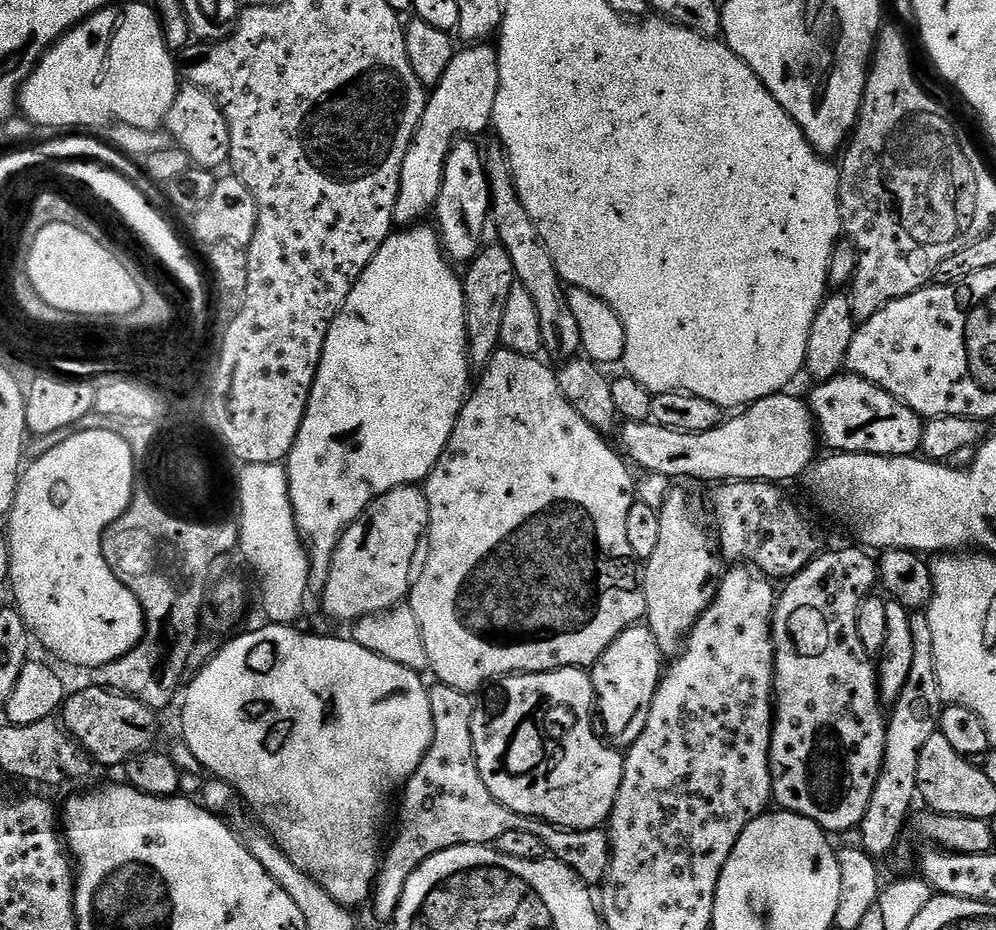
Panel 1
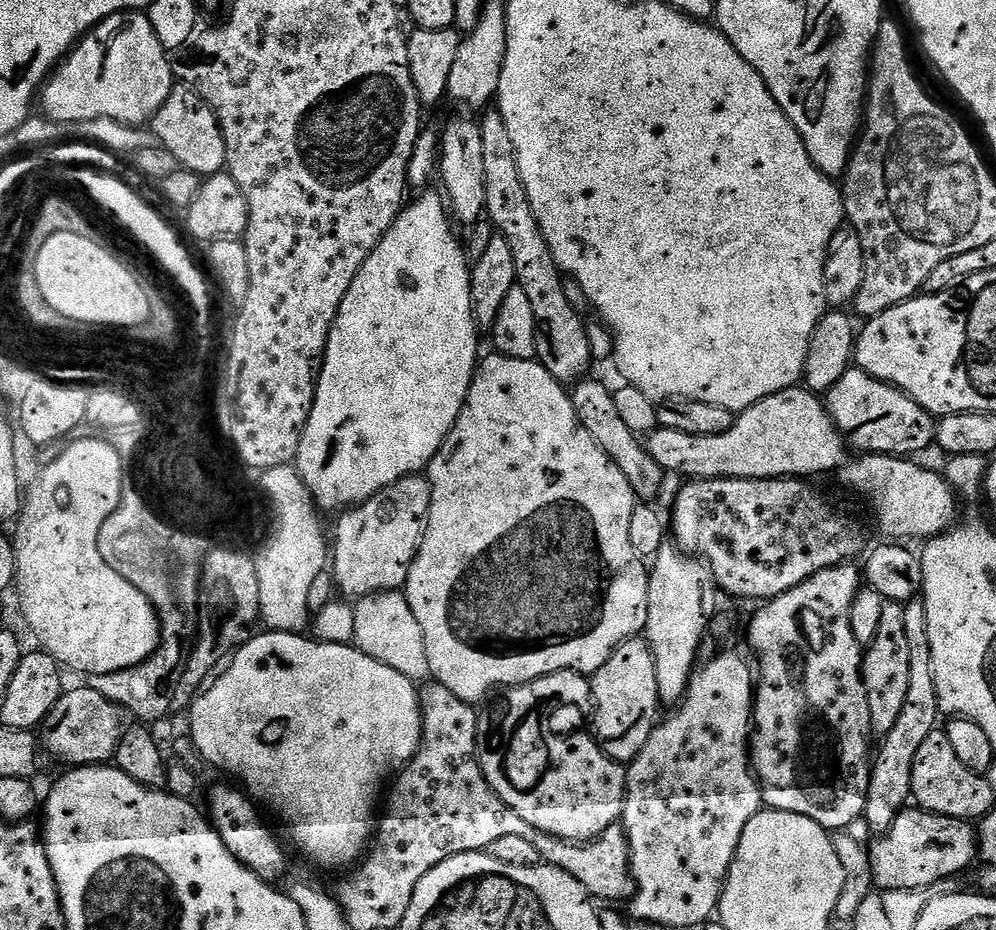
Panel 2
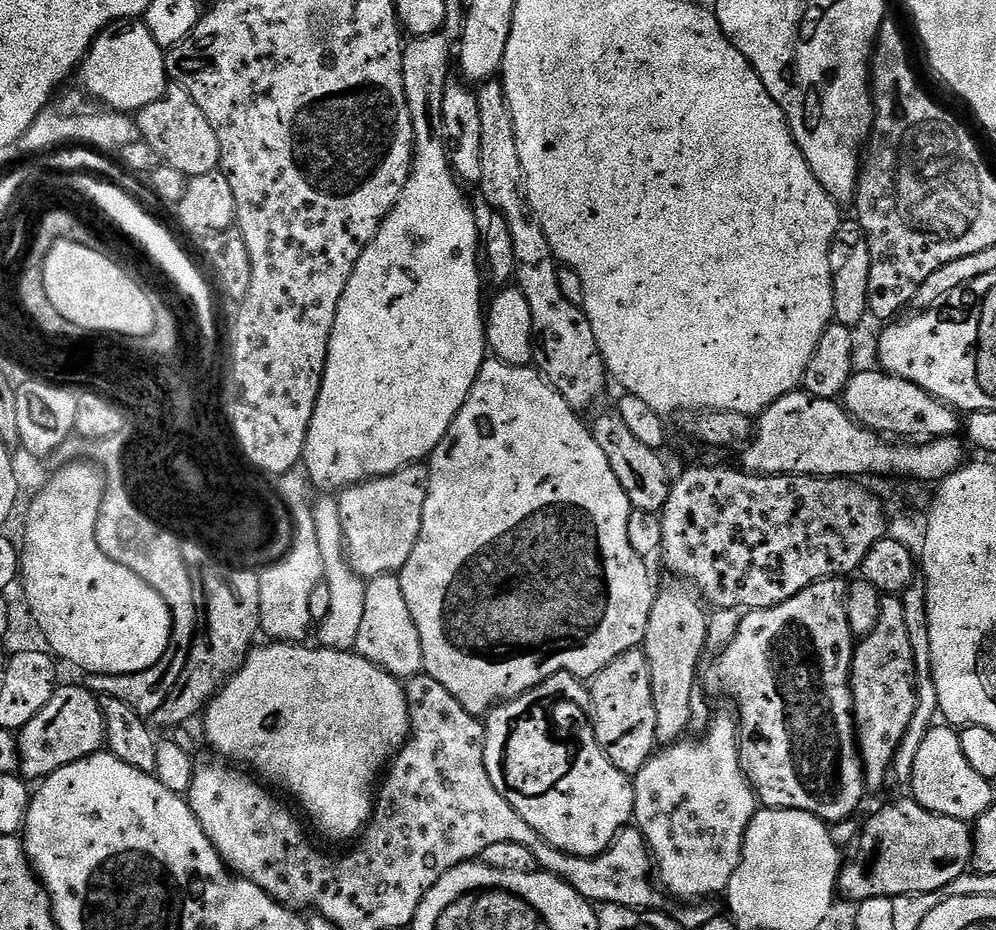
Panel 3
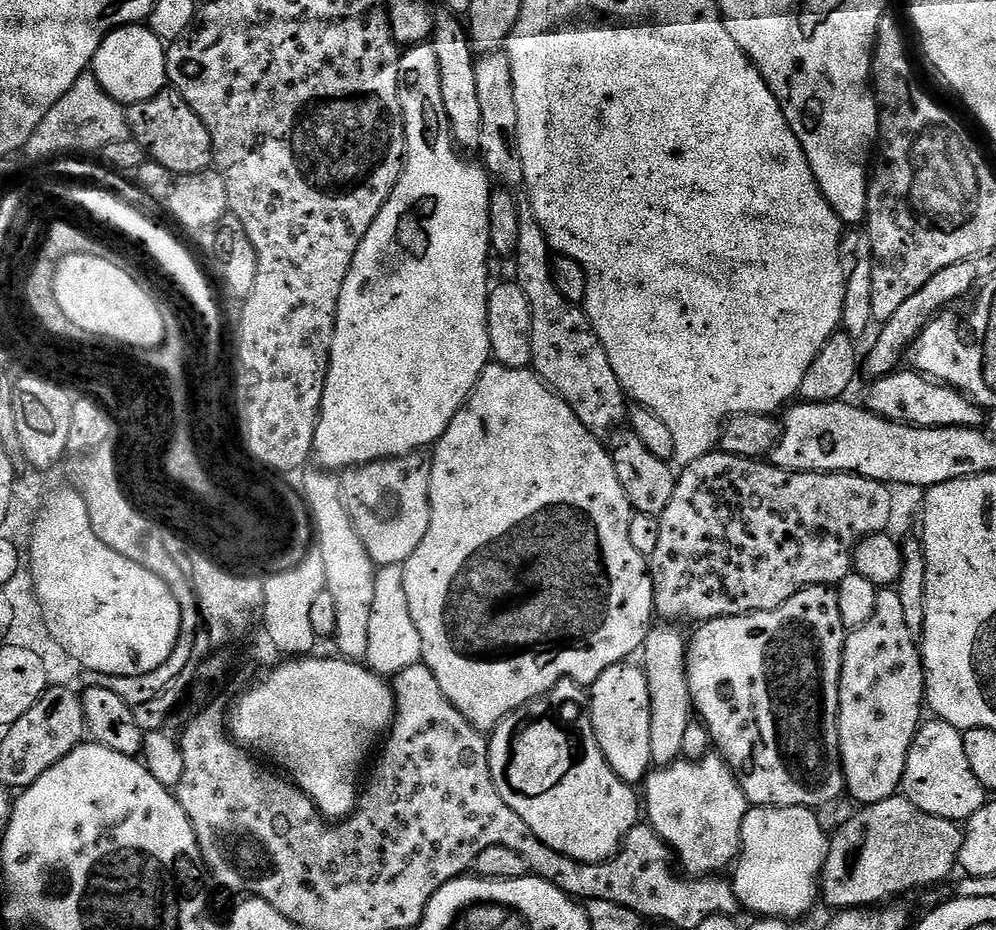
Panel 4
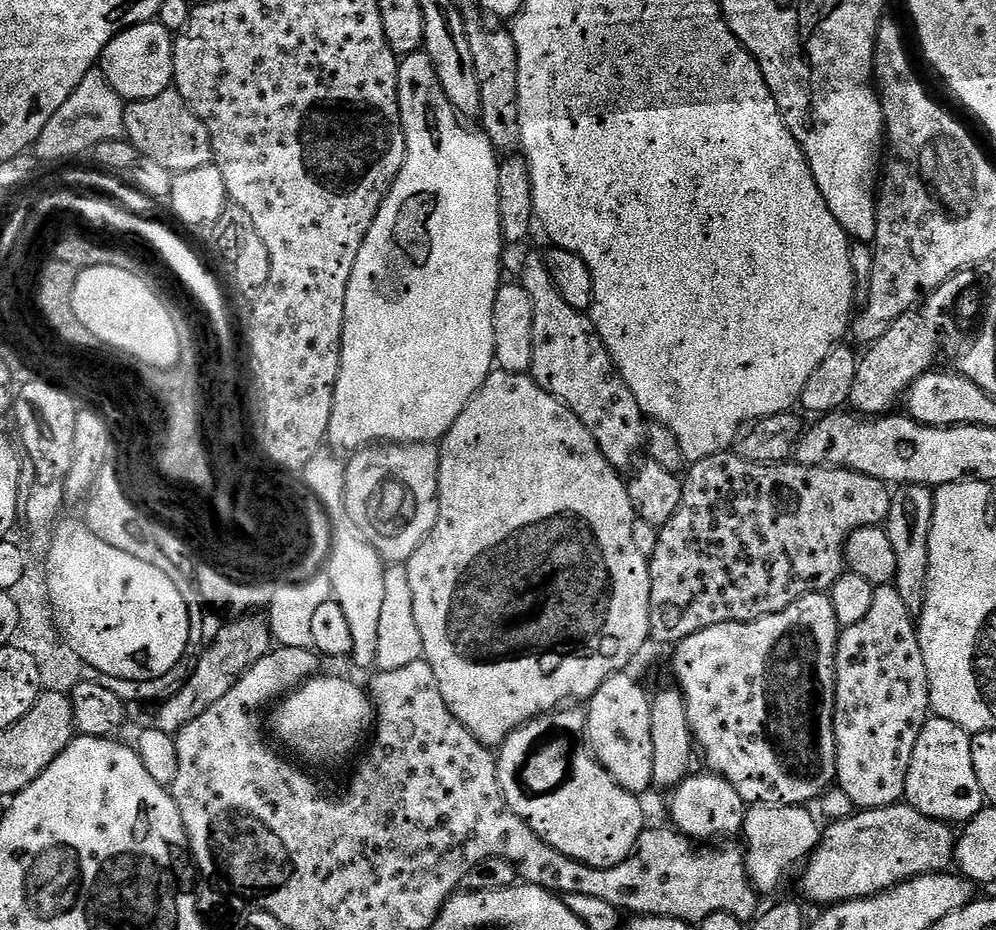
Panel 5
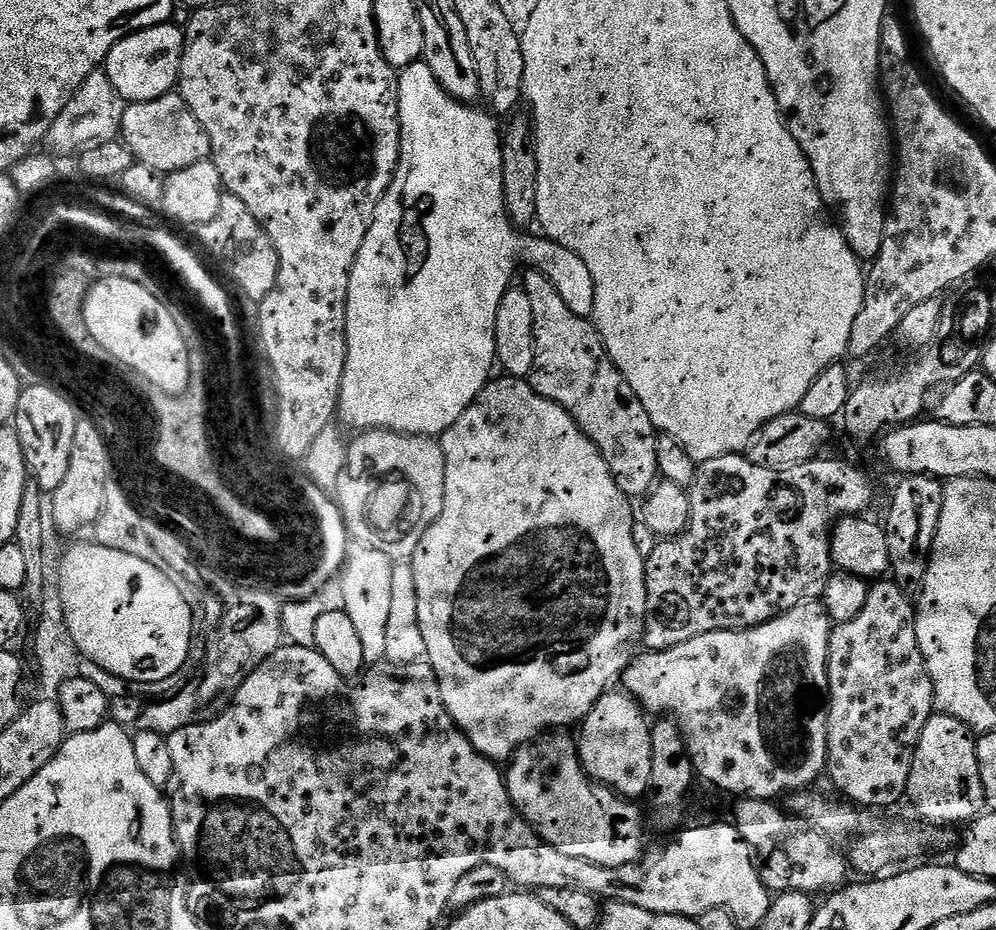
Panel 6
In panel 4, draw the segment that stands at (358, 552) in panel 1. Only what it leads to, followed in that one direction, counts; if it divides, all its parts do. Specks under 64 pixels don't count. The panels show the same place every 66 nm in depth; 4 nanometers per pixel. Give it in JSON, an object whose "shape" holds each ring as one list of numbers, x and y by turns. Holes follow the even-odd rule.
{"shape":[[419,455,397,456,394,460,375,460,373,464,363,464,360,468,345,471,342,476,343,497,348,507,349,518,354,530,361,538,376,566,386,564,403,565,405,560,418,550,418,542,426,538,430,526,430,474,432,473,427,459,419,460]]}

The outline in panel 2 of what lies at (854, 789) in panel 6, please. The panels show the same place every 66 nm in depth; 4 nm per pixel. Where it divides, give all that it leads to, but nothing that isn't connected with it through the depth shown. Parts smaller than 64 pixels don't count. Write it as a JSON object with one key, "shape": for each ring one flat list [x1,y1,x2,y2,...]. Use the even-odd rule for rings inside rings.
{"shape":[[885,600,878,634,874,636,874,642,866,645,863,653,862,674,870,702,870,722,873,733,880,738,894,730,894,722,898,722,898,714,902,714,906,694,910,691,910,641,906,638,905,619,904,604,901,601]]}

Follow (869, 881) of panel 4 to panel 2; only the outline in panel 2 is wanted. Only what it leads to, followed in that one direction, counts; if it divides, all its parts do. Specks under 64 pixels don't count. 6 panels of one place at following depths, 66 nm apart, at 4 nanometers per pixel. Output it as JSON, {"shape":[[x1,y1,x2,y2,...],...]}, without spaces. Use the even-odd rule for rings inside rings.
{"shape":[[918,806,900,812,886,835,869,845,871,881,882,892,928,888,966,869,979,855,977,829,967,820,935,815]]}

